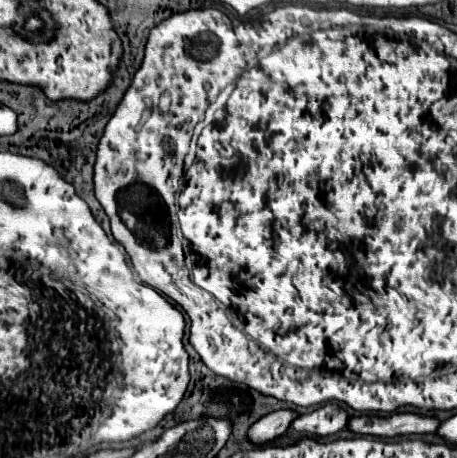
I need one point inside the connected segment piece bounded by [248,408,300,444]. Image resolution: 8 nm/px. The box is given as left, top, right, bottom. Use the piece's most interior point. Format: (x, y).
(272, 425)

